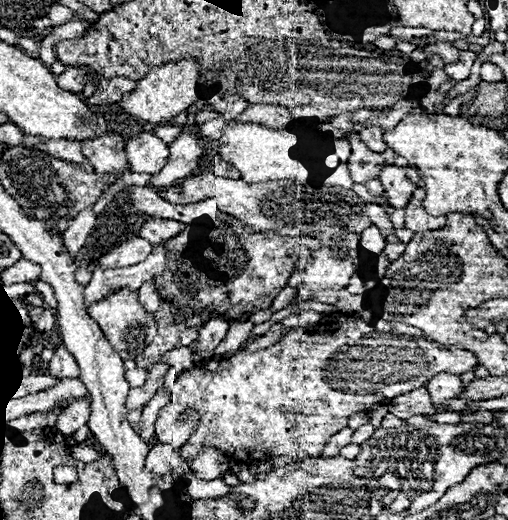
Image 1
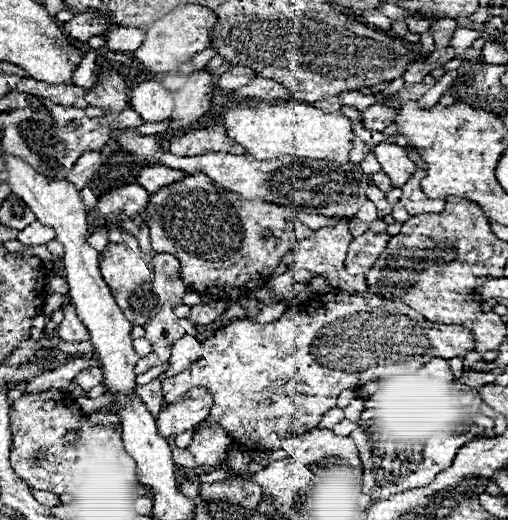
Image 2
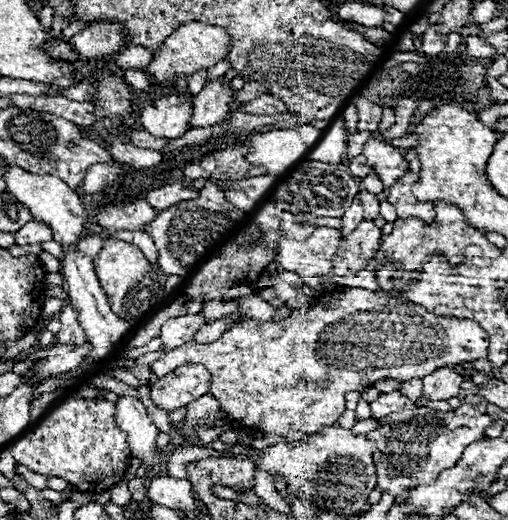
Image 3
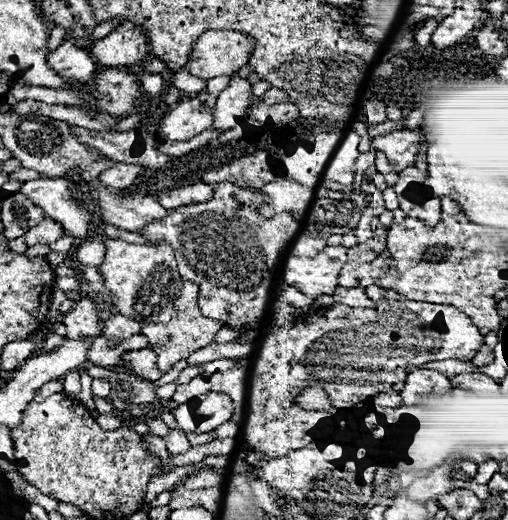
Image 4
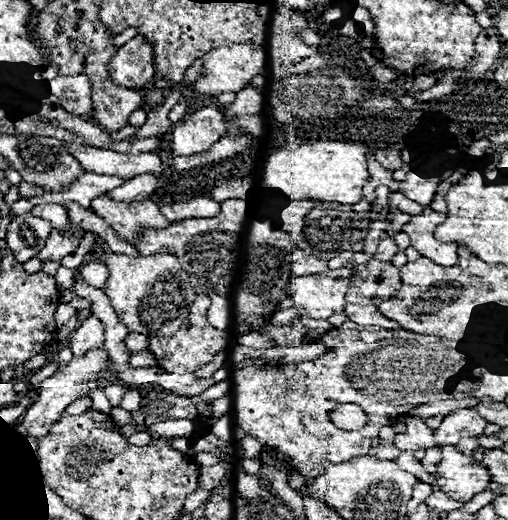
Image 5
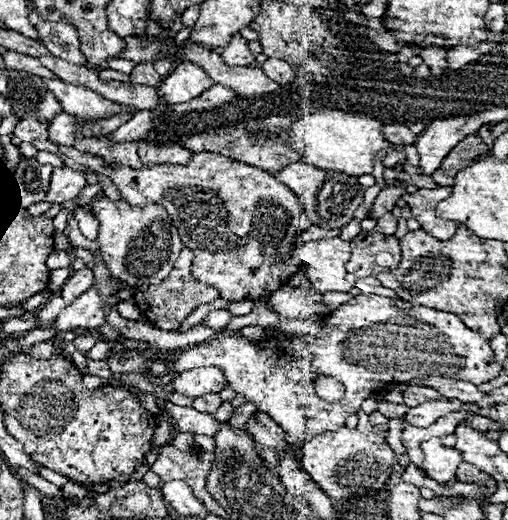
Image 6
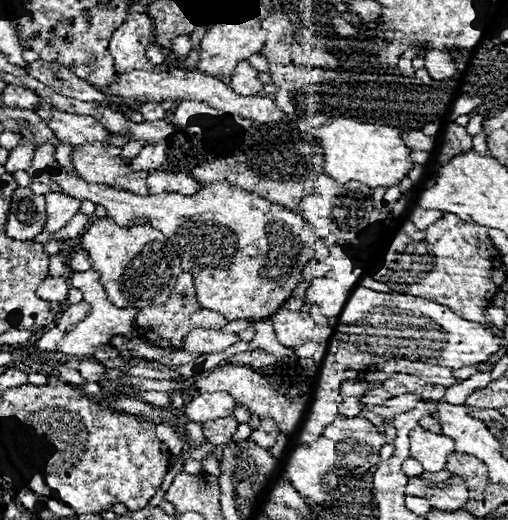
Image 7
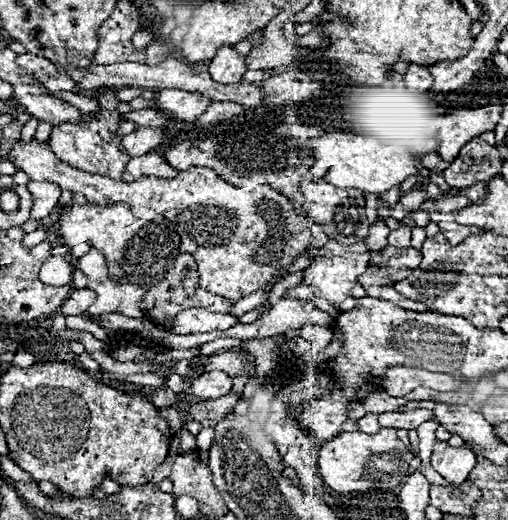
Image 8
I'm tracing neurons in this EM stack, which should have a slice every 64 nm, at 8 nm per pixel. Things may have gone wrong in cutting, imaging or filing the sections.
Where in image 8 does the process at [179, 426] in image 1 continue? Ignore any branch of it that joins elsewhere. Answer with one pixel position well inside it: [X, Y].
[212, 385]

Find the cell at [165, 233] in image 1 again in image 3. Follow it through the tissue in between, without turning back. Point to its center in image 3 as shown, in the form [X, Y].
[174, 194]

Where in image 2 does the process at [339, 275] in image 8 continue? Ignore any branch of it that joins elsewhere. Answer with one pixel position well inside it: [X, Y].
[326, 252]

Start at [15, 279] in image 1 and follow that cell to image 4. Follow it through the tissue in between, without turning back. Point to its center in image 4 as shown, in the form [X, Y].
[48, 232]

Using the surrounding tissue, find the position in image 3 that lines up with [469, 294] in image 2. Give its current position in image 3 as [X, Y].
[478, 294]

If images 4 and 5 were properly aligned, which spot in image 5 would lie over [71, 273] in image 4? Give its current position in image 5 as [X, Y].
[78, 293]

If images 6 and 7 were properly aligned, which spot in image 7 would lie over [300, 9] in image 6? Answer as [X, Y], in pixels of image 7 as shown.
[300, 14]

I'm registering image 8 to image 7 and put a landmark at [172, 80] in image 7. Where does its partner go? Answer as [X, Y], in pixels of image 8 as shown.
[153, 69]

